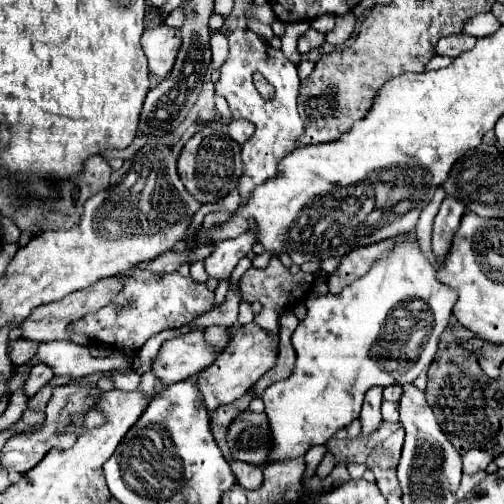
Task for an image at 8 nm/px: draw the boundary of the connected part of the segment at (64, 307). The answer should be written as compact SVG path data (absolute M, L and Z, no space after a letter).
M126 271L126 275L116 275L112 279L100 279L92 287L86 287L84 291L74 291L60 301L54 301L54 303L48 303L48 305L34 309L30 313L30 317L24 319L20 325L20 329L24 331L24 339L32 339L32 341L40 341L40 343L69 340L75 344L90 346L92 343L90 338L80 334L68 333L68 323L82 319L84 315L92 315L92 311L98 311L100 307L104 307L104 303L110 303L112 295L116 295L116 291L120 291L120 287L124 285L124 279L128 279L128 275L132 275L132 271Z

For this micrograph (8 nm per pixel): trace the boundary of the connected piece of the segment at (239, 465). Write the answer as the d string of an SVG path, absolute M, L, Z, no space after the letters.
M232 461L230 463L230 467L238 481L238 485L244 487L244 489L258 489L258 487L262 484L262 468L241 461Z

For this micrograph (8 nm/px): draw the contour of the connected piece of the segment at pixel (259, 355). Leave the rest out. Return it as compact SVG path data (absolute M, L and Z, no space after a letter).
M248 323L236 331L230 347L224 353L220 353L220 357L208 369L204 369L200 373L198 387L204 395L204 403L206 403L208 411L214 411L220 405L240 399L244 395L244 391L248 391L268 369L272 369L276 365L278 335L280 335L280 331L268 333L262 327L258 327L256 323Z

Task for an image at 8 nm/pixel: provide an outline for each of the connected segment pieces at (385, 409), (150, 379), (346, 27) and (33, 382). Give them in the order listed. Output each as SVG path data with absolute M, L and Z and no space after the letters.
M382 401L382 417L388 423L396 423L398 421L398 403Z
M151 371L144 373L144 375L142 375L141 377L142 380L138 387L138 391L144 394L145 396L149 396L154 391L157 379Z
M344 13L344 15L336 17L336 27L334 27L330 33L326 33L326 41L328 41L330 45L340 45L340 43L344 43L344 41L352 35L354 25L356 25L354 13Z
M36 363L36 365L32 367L32 371L30 371L28 381L24 383L26 395L28 395L28 397L36 395L36 393L40 391L40 387L44 387L52 377L54 377L54 371L52 371L46 363Z

